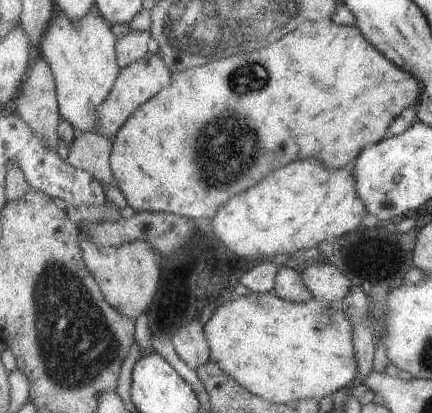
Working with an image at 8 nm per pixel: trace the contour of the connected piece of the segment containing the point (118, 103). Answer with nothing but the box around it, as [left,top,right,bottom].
[96,52,173,139]

